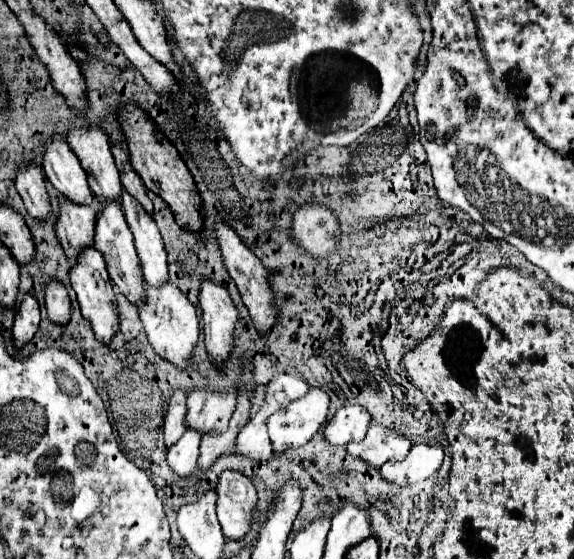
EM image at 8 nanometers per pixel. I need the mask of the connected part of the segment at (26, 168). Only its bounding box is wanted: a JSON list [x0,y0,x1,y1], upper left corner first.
[16,164,50,220]

